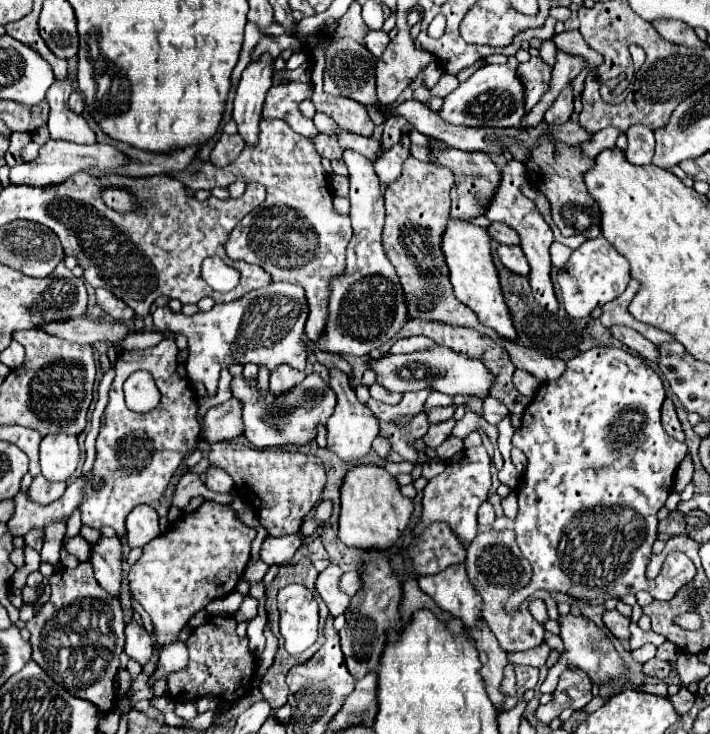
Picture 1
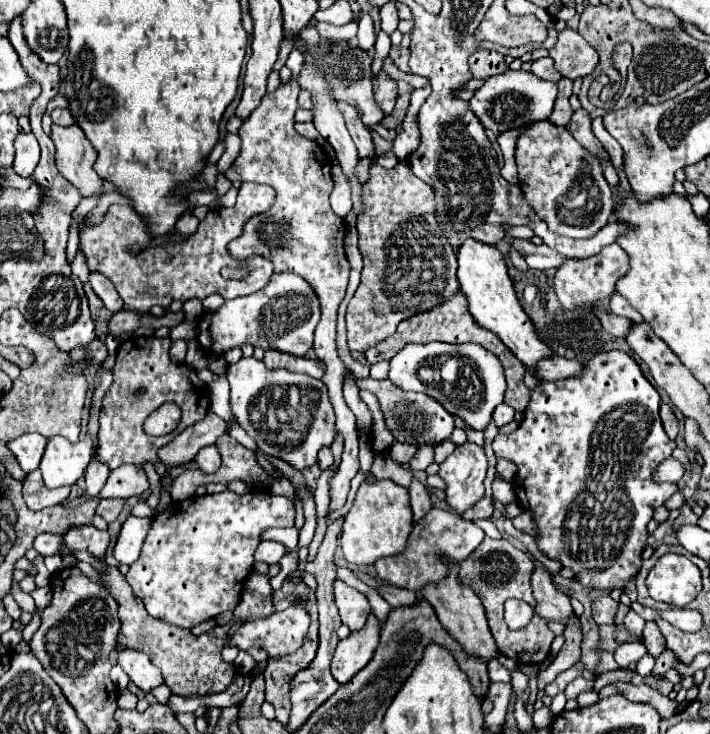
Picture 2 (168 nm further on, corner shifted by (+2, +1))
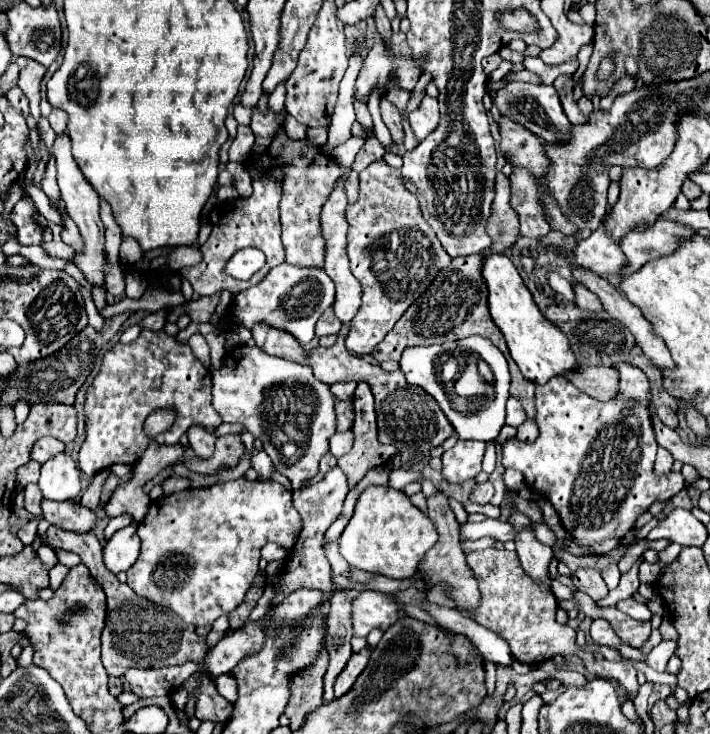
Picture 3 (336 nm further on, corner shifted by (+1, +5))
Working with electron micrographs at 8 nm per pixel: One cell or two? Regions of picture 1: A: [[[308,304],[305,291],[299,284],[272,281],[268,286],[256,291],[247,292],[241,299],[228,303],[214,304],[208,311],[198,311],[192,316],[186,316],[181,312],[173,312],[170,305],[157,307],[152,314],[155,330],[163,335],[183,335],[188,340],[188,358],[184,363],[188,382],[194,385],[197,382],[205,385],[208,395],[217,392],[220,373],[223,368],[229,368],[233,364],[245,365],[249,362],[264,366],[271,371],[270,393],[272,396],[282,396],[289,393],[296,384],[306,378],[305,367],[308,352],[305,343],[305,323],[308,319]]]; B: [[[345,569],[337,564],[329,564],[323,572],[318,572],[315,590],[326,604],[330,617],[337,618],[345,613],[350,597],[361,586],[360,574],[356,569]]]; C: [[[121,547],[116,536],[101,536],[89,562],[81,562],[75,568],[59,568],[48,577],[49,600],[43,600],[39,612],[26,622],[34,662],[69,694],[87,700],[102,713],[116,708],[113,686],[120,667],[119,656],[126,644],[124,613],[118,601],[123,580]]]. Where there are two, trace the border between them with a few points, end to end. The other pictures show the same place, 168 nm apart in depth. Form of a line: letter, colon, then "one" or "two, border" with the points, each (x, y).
A: two, border (271, 371), (281, 363), (286, 363), (303, 371)
B: two, border (345, 569), (339, 576), (338, 587), (349, 597)
C: two, border (89, 561), (96, 581), (107, 592), (118, 599)

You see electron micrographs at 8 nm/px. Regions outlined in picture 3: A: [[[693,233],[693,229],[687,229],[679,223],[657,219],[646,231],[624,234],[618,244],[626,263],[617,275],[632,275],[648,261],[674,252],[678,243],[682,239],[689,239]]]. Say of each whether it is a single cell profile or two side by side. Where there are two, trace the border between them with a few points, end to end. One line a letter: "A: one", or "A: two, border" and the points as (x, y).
A: one

